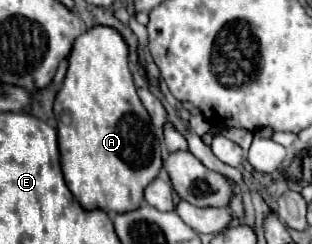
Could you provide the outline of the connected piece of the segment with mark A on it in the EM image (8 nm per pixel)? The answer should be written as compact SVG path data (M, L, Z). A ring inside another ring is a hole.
M107 26L81 34L53 106L63 178L83 210L125 214L143 204L143 190L163 168L163 150L143 108L127 62L127 44Z

